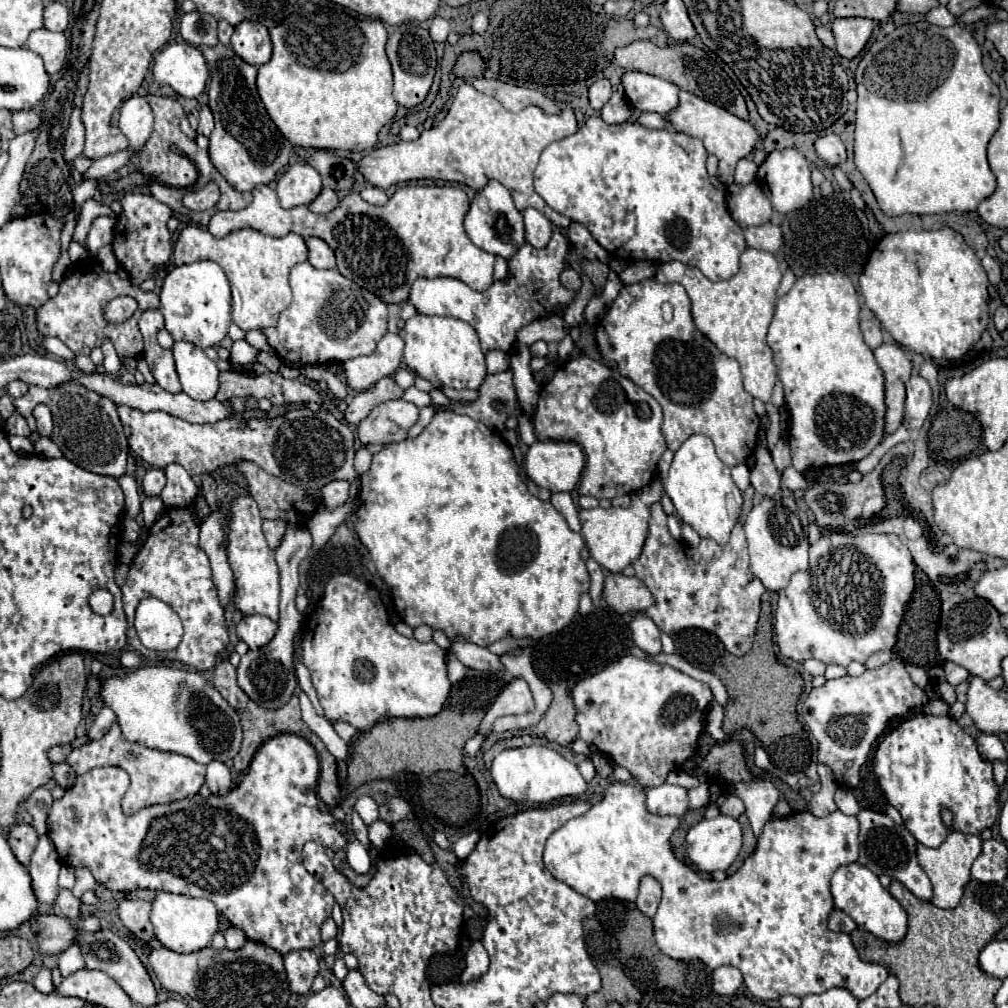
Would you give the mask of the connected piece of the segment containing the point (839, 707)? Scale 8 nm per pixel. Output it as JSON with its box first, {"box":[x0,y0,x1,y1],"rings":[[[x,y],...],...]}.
{"box":[803,659,929,787],"rings":[[[891,659],[889,663],[885,663],[877,669],[867,669],[859,677],[845,675],[845,677],[839,677],[839,679],[829,679],[823,687],[813,689],[809,693],[809,697],[805,699],[805,705],[803,705],[803,713],[805,713],[805,721],[807,721],[813,737],[819,743],[819,761],[833,769],[839,785],[857,787],[859,771],[869,757],[869,747],[885,731],[887,723],[895,717],[905,717],[911,709],[923,707],[927,703],[929,703],[929,695],[911,681],[903,663],[899,659]]]}

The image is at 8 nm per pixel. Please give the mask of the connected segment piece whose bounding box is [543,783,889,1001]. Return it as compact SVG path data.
M611 783L599 803L595 803L583 817L567 821L547 839L543 861L555 879L567 883L591 901L607 897L635 901L639 879L643 875L655 877L663 887L663 899L653 917L657 947L673 959L701 959L711 969L721 965L741 969L745 987L761 1001L779 999L783 995L805 997L833 987L849 989L857 999L865 999L889 977L883 965L867 963L859 957L847 933L831 933L827 927L829 913L833 911L833 897L829 893L831 875L837 867L857 861L859 855L859 823L855 817L843 815L841 811L829 813L827 817L813 817L809 811L779 819L775 817L763 827L757 839L757 849L745 859L741 869L723 881L703 879L698 871L673 855L669 839L677 827L677 817L661 817L647 809L645 791L641 787L631 783Z

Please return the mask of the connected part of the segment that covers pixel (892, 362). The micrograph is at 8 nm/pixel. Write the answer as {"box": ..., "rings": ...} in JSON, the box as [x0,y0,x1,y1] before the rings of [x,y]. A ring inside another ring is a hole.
{"box":[873,343,911,435],"rings":[[[883,343],[873,351],[879,367],[885,373],[885,403],[887,403],[887,425],[885,435],[893,433],[903,423],[905,383],[911,375],[911,361],[897,343]]]}

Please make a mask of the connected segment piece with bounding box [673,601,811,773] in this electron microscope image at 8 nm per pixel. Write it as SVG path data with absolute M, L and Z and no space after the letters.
M763 601L753 649L743 657L731 655L713 633L703 629L685 629L677 633L673 641L679 655L683 655L695 667L715 673L723 681L729 693L729 703L725 705L723 731L735 733L739 729L749 729L761 741L763 749L771 757L771 763L779 771L799 773L805 771L811 763L811 743L807 737L803 737L805 731L797 719L797 701L803 693L803 677L775 657L771 641L773 639L771 619L773 619L771 605Z

